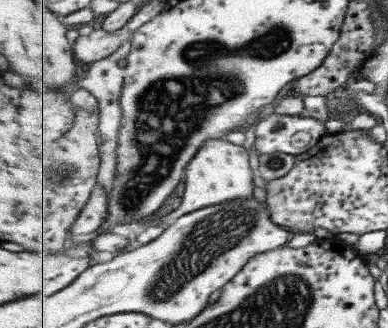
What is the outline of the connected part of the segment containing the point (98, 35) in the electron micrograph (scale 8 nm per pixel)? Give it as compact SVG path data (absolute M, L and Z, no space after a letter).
M103 27L94 29L88 35L82 35L74 41L75 57L88 65L106 59L116 53L128 38L132 40L132 35L128 27L122 27L114 33L106 31Z

